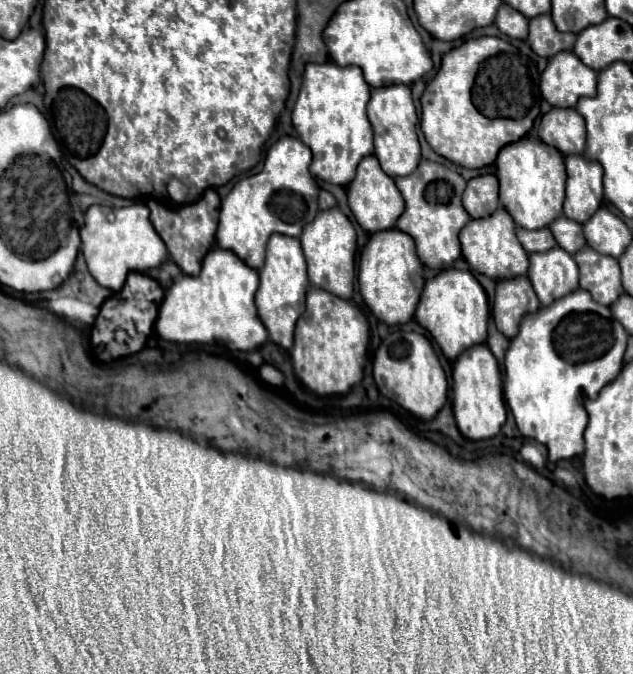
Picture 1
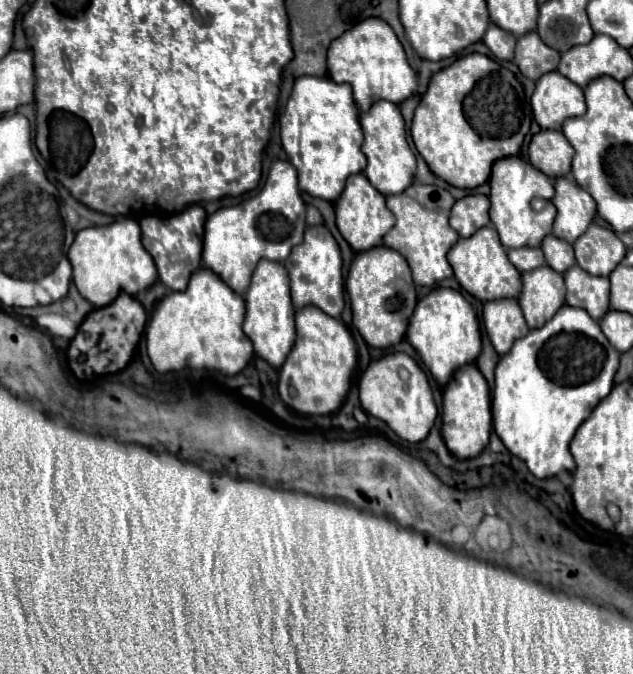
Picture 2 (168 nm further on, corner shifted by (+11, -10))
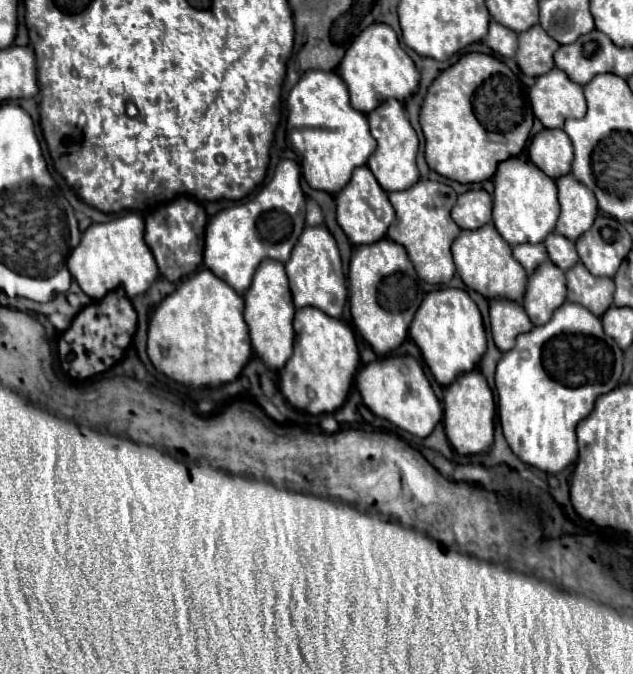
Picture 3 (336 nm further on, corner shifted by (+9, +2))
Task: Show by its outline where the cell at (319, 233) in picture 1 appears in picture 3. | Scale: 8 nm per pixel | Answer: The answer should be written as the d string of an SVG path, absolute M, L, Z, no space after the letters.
M324 224L304 228L302 236L298 238L298 244L294 246L290 260L286 262L286 274L290 280L290 290L292 290L296 308L316 306L328 316L340 318L346 306L346 298L348 298L346 276L342 270L342 258L340 258L336 240Z

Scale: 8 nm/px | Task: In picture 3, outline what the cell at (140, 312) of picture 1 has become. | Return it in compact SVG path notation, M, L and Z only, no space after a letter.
M122 288L106 294L102 300L94 300L94 304L88 304L72 320L72 326L62 334L58 342L62 370L72 378L90 378L114 366L132 342L132 336L136 332L136 320L138 316L132 300L126 296L126 292L122 292Z

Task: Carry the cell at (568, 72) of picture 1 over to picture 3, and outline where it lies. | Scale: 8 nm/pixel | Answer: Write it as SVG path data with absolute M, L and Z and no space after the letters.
M552 68L546 76L538 76L530 88L532 112L544 128L562 128L566 118L580 118L586 112L582 86L572 82L560 68Z

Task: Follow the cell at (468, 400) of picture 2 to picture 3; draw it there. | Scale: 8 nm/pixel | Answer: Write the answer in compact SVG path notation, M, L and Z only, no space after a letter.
M480 370L464 372L462 376L458 376L458 380L446 386L444 430L450 444L454 444L458 454L482 454L490 448L494 438L494 414L496 414L494 396Z

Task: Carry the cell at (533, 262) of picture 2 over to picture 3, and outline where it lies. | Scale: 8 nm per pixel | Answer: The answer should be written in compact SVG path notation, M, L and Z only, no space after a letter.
M516 244L516 246L512 248L512 256L524 266L524 270L526 270L528 274L534 272L534 268L536 268L540 262L548 260L544 244Z

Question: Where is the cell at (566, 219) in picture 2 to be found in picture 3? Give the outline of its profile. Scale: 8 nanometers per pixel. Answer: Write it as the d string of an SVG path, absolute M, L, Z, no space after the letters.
M572 174L558 178L556 184L558 184L558 200L562 206L556 232L570 240L576 240L592 226L598 214L596 196L582 182L574 180Z

